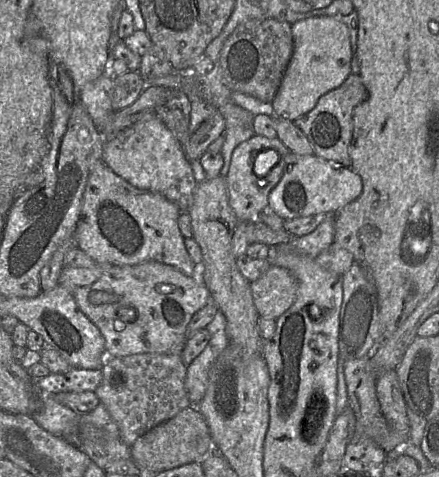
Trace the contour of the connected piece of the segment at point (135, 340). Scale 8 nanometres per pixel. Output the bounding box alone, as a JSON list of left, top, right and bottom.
[58,261,211,357]

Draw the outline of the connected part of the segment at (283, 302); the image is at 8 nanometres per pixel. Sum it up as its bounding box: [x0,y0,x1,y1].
[251,265,298,319]

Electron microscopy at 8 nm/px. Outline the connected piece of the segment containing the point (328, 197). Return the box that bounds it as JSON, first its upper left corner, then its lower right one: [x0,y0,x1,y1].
[268,152,363,220]

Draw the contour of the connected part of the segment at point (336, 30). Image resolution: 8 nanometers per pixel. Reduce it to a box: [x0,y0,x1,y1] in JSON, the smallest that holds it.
[272,16,352,121]

